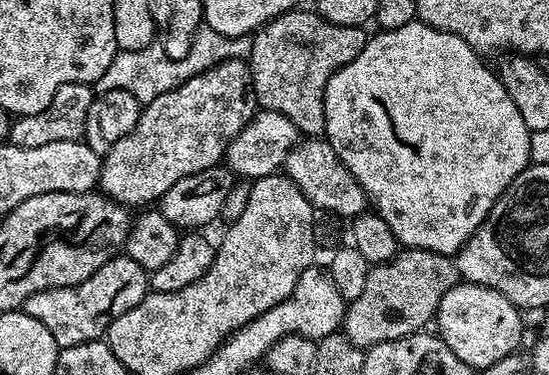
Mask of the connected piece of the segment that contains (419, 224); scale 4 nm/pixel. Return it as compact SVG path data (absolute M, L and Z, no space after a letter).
M413 22L401 25L401 29L380 30L379 35L372 34L368 38L365 49L349 61L333 77L329 77L329 85L325 89L325 139L331 144L337 157L353 173L353 177L367 194L367 202L376 215L382 217L385 225L393 229L393 237L404 248L416 247L422 251L432 251L442 255L454 256L466 243L469 237L485 221L491 212L491 206L505 193L507 186L532 162L530 155L530 139L532 131L526 127L517 105L506 92L505 85L499 80L498 74L483 64L484 56L475 51L465 40L453 33L438 31L427 23Z

